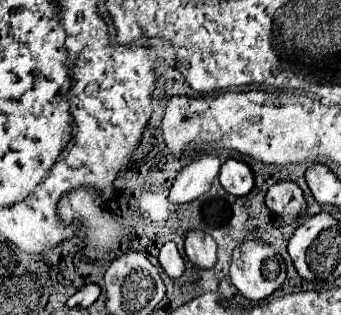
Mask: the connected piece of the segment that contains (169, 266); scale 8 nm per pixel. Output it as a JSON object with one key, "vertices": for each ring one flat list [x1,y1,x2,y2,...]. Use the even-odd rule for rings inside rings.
{"vertices":[[172,241,166,243,166,245,160,249,158,261,160,261,162,269,166,271,166,275,172,277,172,279,180,277,182,271,184,271,184,261,182,261,178,249,176,249,176,243,172,243]]}

